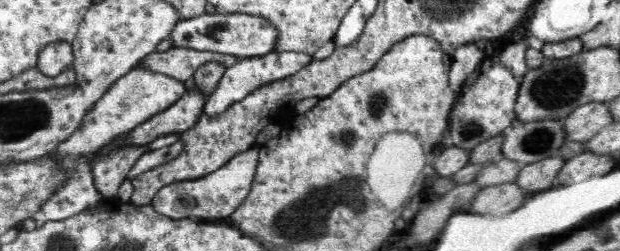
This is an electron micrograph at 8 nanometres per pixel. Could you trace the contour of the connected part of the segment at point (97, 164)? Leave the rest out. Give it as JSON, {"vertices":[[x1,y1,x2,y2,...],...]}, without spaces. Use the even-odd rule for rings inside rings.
{"vertices":[[146,145,123,146,98,157,92,164,93,185,103,197,115,197,127,179,128,170,147,152,149,150]]}

